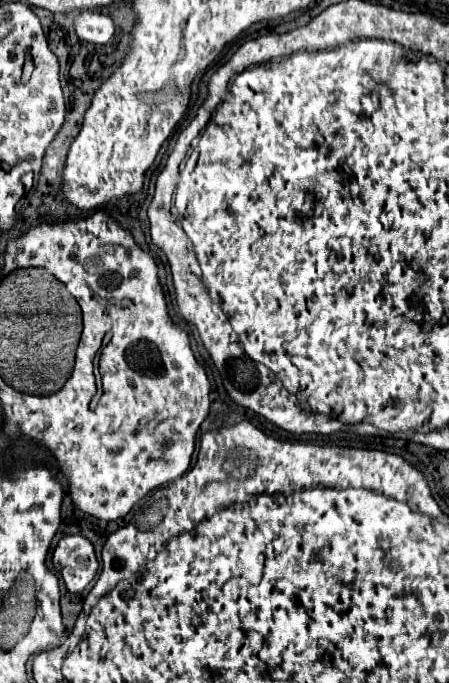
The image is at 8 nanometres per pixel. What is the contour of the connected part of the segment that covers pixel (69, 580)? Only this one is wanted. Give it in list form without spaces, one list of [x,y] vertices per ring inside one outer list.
[[[82,535],[62,537],[54,549],[52,563],[60,571],[70,593],[80,593],[98,571],[94,547]]]

